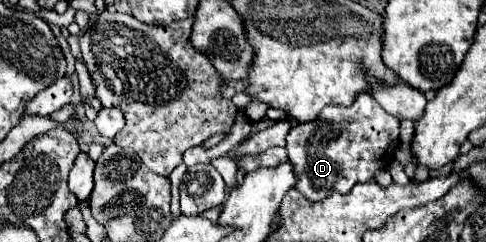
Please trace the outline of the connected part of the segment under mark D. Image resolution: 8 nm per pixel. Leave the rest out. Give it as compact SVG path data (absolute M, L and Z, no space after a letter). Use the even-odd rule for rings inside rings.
M359 93L351 107L341 105L327 105L317 119L293 125L293 129L287 135L287 157L295 167L297 185L295 189L303 193L309 201L321 201L331 191L349 193L353 185L369 181L379 169L387 169L393 161L393 153L399 145L399 119L385 113L385 109L373 99L371 93Z

